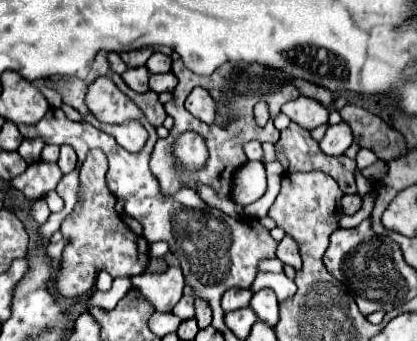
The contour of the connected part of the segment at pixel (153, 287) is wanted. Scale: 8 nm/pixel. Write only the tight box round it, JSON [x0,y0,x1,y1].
[131,266,185,312]

